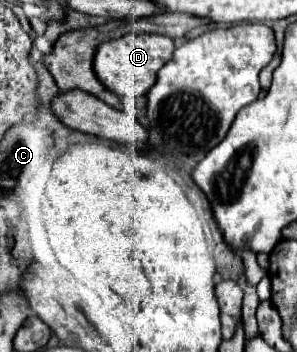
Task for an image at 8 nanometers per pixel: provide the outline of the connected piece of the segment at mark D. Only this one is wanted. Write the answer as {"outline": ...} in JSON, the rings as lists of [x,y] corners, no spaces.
{"outline":[[[126,35],[100,45],[94,57],[94,71],[98,79],[118,97],[144,97],[156,83],[158,69],[172,59],[172,53],[174,41],[166,35]]]}

